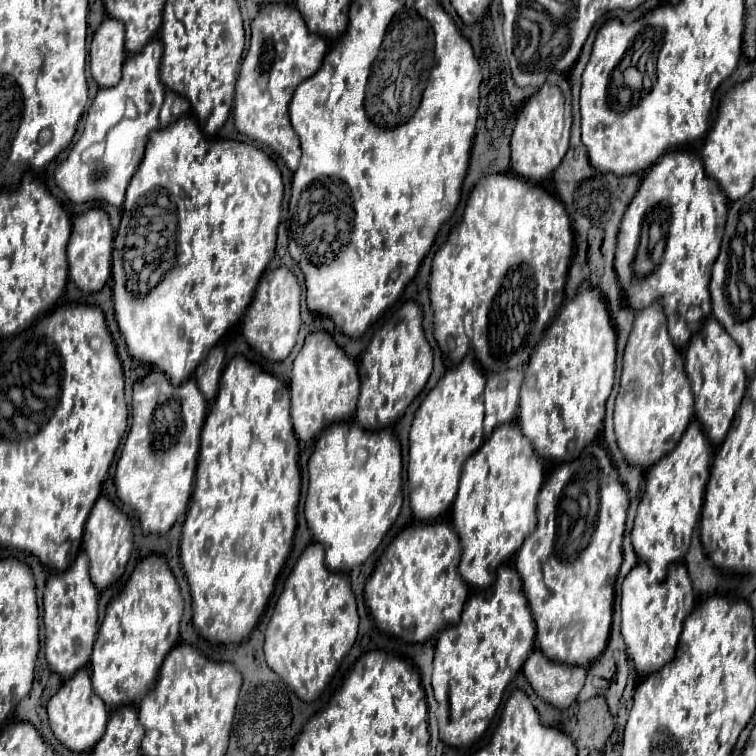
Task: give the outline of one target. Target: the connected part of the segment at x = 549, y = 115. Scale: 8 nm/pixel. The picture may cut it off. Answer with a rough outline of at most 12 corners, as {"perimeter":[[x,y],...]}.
{"perimeter":[[550,74],[510,140],[518,176],[542,182],[562,162],[570,82]]}

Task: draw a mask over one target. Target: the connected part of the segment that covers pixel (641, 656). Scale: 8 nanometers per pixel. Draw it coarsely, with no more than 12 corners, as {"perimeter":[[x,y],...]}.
{"perimeter":[[684,564],[622,584],[622,636],[646,676],[674,658],[694,590]]}

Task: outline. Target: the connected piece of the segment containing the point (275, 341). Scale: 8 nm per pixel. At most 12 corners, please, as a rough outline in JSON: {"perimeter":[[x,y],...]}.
{"perimeter":[[266,270],[242,322],[248,344],[284,360],[300,330],[298,278]]}

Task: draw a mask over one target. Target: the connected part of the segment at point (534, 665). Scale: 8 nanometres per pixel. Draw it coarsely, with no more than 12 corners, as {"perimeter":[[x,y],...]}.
{"perimeter":[[534,650],[522,672],[556,708],[576,702],[586,668]]}

